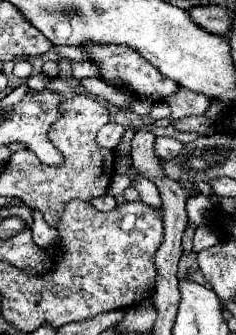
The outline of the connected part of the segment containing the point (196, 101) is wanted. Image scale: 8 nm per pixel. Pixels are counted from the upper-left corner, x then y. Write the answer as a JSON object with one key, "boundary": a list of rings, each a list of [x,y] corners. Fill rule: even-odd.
{"boundary":[[[183,86],[175,94],[167,96],[165,100],[171,106],[171,116],[154,121],[156,126],[169,126],[173,120],[179,120],[185,116],[203,116],[203,114],[207,114],[207,110],[211,106],[211,102],[205,94],[191,92],[189,88],[183,88]]]}

